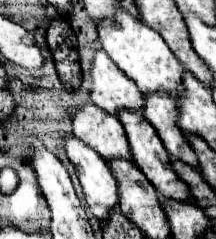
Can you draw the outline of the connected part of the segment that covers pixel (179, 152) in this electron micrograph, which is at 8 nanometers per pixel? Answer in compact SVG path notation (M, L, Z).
M148 94L144 98L142 114L156 128L164 148L180 162L186 162L192 168L198 168L198 158L188 144L184 132L178 128L178 102L170 96Z

